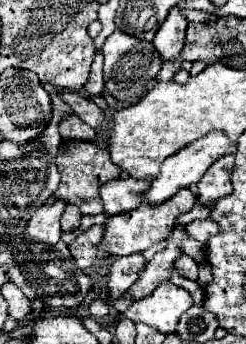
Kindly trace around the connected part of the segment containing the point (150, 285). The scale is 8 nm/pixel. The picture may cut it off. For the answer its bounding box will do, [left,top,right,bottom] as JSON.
[115,227,187,313]

